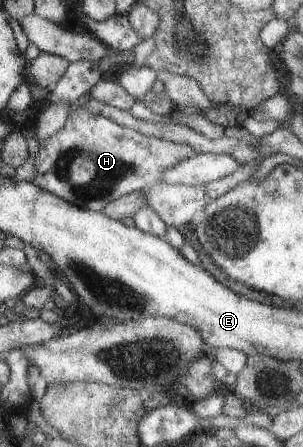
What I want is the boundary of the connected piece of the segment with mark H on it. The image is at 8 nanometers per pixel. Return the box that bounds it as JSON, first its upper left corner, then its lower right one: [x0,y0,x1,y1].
[32,107,199,212]

